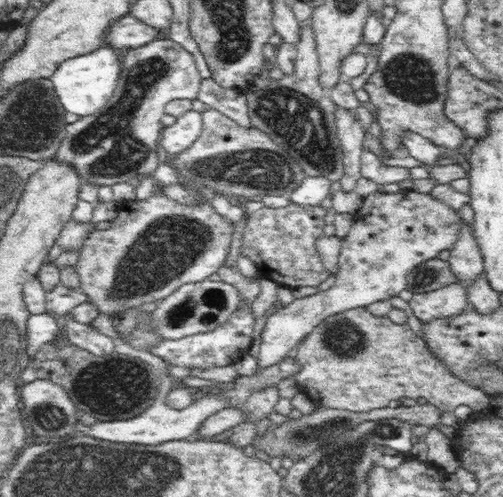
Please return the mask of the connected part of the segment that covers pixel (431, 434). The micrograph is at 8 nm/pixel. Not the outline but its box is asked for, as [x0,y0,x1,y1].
[422,426,462,473]

